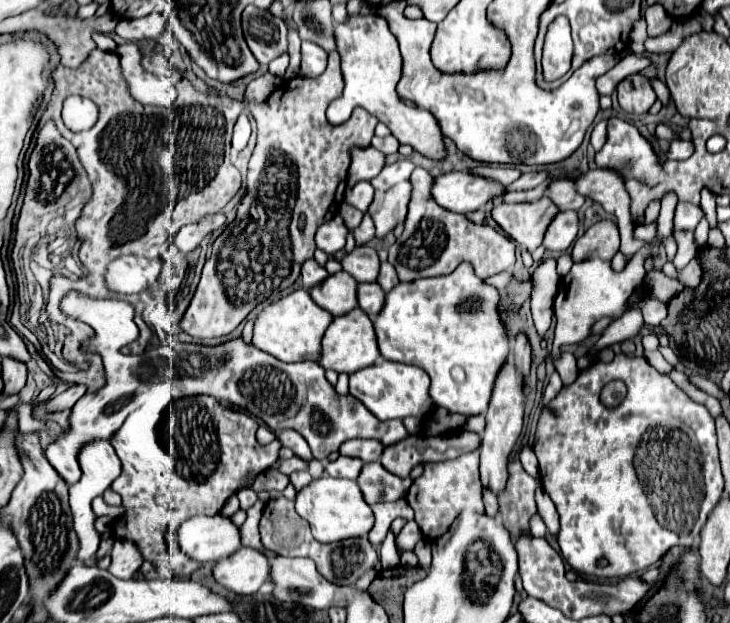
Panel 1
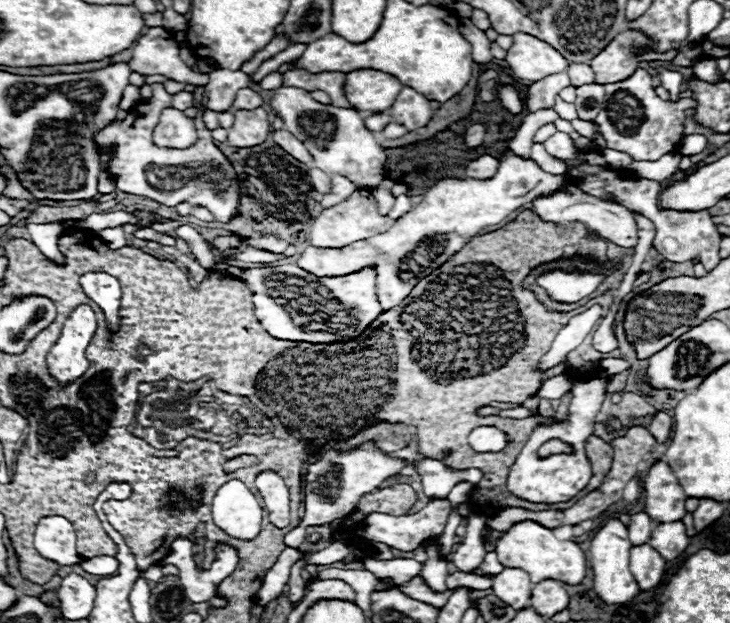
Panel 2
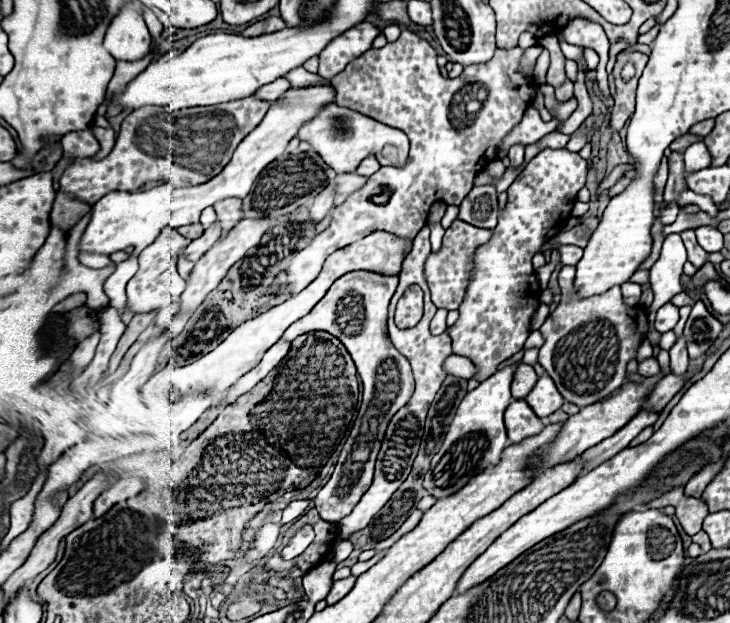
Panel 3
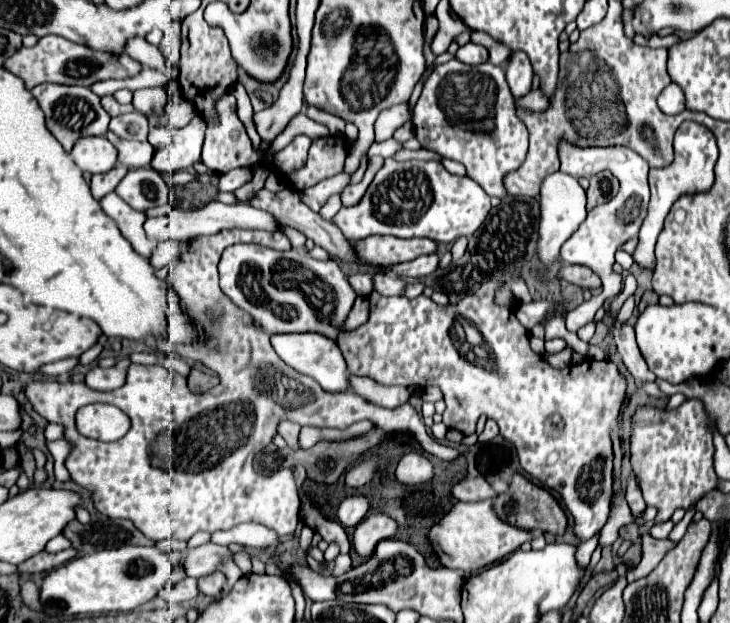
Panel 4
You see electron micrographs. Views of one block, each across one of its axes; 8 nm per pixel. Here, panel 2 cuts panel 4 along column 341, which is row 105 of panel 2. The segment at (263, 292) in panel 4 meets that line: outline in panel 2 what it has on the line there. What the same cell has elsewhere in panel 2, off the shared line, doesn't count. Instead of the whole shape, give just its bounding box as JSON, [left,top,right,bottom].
[270,86,386,188]

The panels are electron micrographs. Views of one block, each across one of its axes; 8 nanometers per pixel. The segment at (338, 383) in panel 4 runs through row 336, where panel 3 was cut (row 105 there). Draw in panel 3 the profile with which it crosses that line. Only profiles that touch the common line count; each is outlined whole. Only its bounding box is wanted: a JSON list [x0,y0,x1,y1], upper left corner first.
[78,84,334,254]

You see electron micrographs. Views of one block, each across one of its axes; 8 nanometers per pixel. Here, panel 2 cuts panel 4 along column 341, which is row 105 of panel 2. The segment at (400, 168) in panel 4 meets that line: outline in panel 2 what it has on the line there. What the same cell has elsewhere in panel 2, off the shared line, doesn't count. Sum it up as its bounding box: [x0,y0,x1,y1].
[206,70,250,112]

